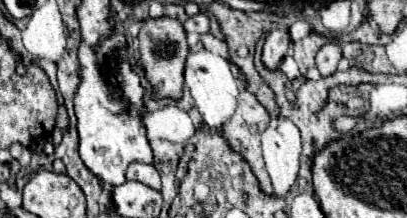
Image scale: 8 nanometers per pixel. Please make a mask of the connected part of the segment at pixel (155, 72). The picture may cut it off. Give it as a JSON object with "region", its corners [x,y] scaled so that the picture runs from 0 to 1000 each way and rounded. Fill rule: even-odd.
{"region":[[[361,83],[342,138],[342,303],[356,330],[361,376],[376,394],[381,450],[420,450],[445,459],[450,440],[450,303],[459,266],[459,183],[455,138],[440,92],[425,83]]]}

